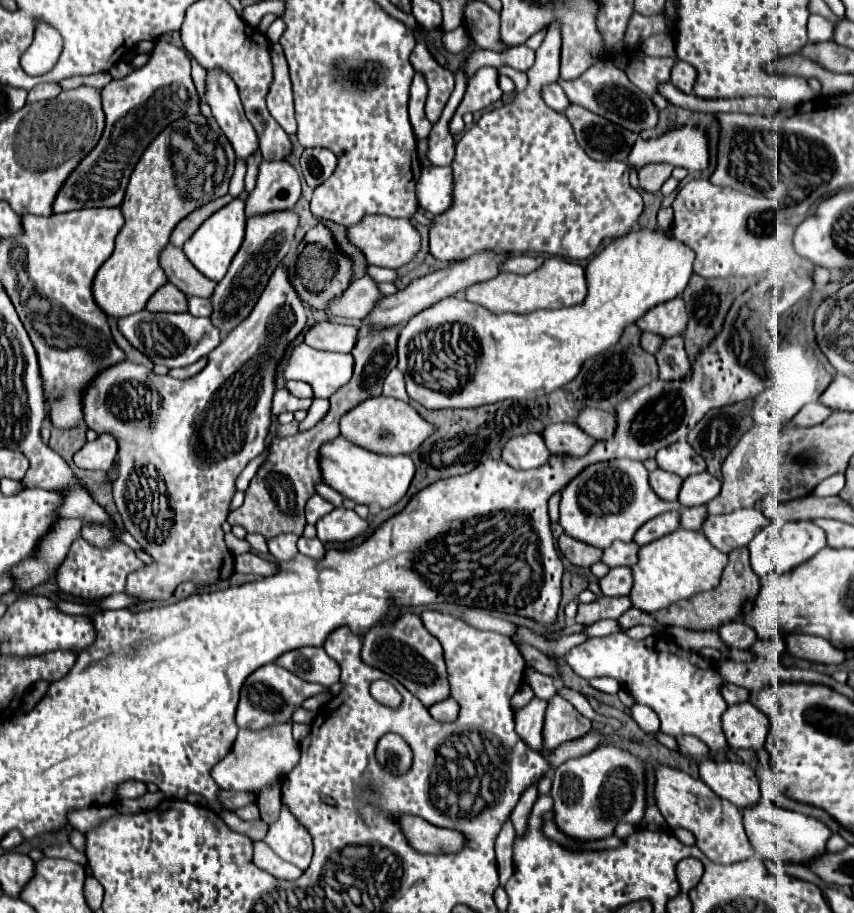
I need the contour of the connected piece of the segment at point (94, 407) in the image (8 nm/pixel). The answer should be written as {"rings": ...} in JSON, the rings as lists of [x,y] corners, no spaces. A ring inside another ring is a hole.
{"rings":[[[278,266],[278,270],[276,270],[276,272],[272,274],[272,278],[270,278],[266,290],[262,292],[258,304],[256,304],[254,310],[250,312],[250,316],[248,316],[246,320],[242,320],[242,322],[240,322],[240,324],[222,340],[222,344],[210,354],[210,362],[208,362],[208,366],[206,366],[200,374],[196,374],[196,376],[192,376],[192,378],[186,378],[186,380],[176,380],[176,378],[172,378],[172,376],[154,374],[150,368],[146,368],[146,366],[142,366],[142,364],[134,364],[134,362],[124,360],[124,364],[116,364],[116,368],[108,368],[108,372],[102,372],[102,374],[96,378],[96,384],[92,384],[92,388],[88,388],[88,396],[84,396],[84,422],[86,422],[88,428],[92,428],[94,432],[98,432],[98,434],[108,432],[108,434],[112,434],[112,436],[118,440],[118,462],[116,462],[116,478],[114,478],[114,482],[112,482],[112,490],[113,499],[122,516],[125,530],[138,541],[140,536],[138,536],[138,532],[134,532],[135,523],[128,512],[127,502],[124,499],[124,490],[127,488],[128,476],[130,476],[130,472],[132,472],[136,466],[148,466],[149,464],[153,464],[157,470],[160,470],[162,480],[166,482],[166,488],[168,488],[169,504],[174,514],[174,526],[172,526],[170,534],[164,538],[161,544],[158,544],[155,541],[148,542],[147,540],[139,542],[143,550],[154,558],[154,564],[148,564],[148,566],[142,568],[140,572],[134,572],[132,576],[128,576],[128,594],[138,596],[138,598],[142,598],[142,600],[168,600],[168,598],[172,596],[172,592],[176,590],[176,586],[182,584],[184,580],[196,580],[198,588],[202,588],[202,586],[206,586],[206,584],[216,584],[216,582],[220,582],[220,580],[226,580],[226,578],[230,578],[230,574],[234,572],[234,556],[232,556],[232,552],[230,552],[230,550],[226,548],[226,544],[224,544],[222,524],[226,522],[226,516],[228,516],[228,512],[230,512],[230,502],[232,502],[232,498],[234,498],[234,494],[236,494],[236,478],[238,478],[240,472],[246,468],[246,464],[248,464],[252,458],[256,458],[256,456],[266,448],[266,436],[268,436],[270,422],[272,422],[272,396],[274,396],[274,392],[276,392],[276,370],[278,370],[280,362],[284,360],[286,350],[290,348],[292,340],[296,340],[296,336],[302,334],[304,328],[306,328],[304,306],[302,306],[300,298],[296,296],[294,288],[290,286],[284,266]],[[132,382],[142,382],[142,384],[140,384],[140,388],[126,388],[126,384],[130,386]],[[124,388],[126,388],[126,410],[124,410],[124,418],[126,418],[126,420],[136,420],[136,424],[124,424],[124,420],[120,420],[120,408],[124,408],[124,396],[120,396],[120,392],[124,392]]]}

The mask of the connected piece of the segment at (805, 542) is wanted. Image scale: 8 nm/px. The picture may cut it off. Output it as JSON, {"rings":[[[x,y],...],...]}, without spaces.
{"rings":[[[786,522],[780,530],[780,534],[776,536],[776,532],[772,532],[772,526],[762,528],[754,538],[752,544],[748,544],[750,550],[750,562],[752,562],[752,570],[758,576],[766,576],[772,570],[778,574],[790,572],[796,566],[808,562],[814,554],[818,554],[822,548],[826,546],[826,532],[822,528],[818,528],[814,522]]]}

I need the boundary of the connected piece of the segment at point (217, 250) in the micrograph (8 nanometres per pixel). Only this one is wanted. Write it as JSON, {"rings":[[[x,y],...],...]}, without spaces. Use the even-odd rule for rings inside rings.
{"rings":[[[234,198],[228,206],[214,212],[198,228],[198,232],[194,232],[194,236],[188,240],[188,244],[184,244],[184,254],[204,276],[220,282],[226,276],[230,262],[234,260],[236,252],[240,250],[240,246],[244,242],[244,230],[246,230],[246,202],[240,198]]]}

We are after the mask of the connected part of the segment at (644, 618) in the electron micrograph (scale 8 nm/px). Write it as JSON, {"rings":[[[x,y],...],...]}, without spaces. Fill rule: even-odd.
{"rings":[[[630,608],[628,612],[624,612],[620,618],[618,618],[618,624],[622,628],[632,628],[636,624],[648,624],[648,626],[658,626],[656,618],[648,612],[640,612],[638,608]]]}

